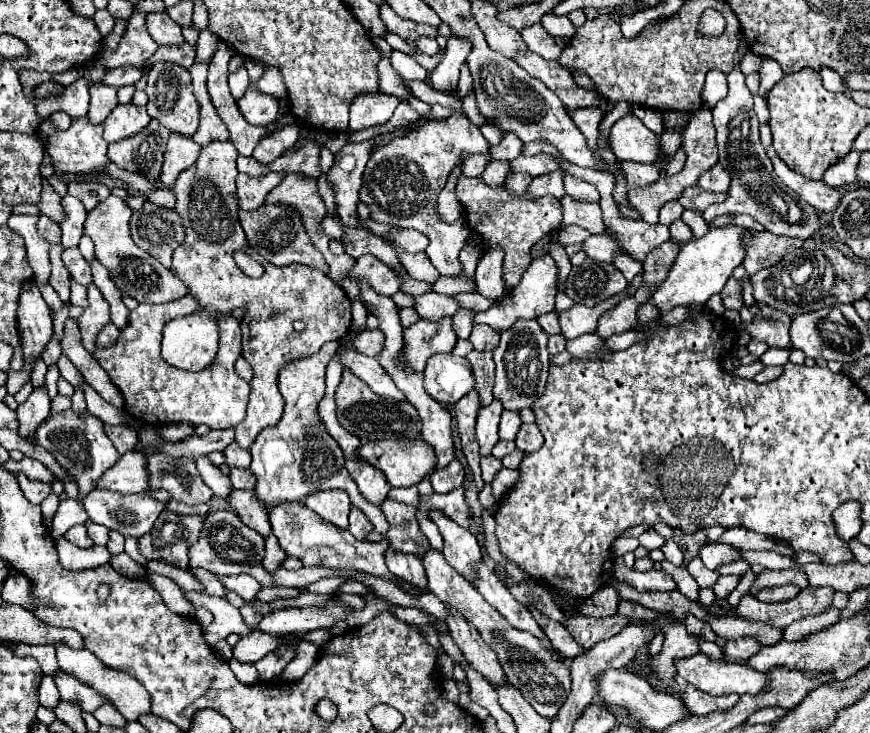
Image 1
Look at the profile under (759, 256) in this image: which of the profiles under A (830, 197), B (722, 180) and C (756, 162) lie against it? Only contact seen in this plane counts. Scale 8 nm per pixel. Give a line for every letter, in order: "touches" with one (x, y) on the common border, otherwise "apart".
A: apart
B: apart
C: touches (783, 235)

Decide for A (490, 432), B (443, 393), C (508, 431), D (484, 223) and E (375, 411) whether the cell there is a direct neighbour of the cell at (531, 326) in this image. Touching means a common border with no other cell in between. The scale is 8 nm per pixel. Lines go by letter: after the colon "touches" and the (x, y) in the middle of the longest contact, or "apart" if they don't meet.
A: touches (501, 401)
B: apart
C: touches (511, 410)
D: apart
E: apart

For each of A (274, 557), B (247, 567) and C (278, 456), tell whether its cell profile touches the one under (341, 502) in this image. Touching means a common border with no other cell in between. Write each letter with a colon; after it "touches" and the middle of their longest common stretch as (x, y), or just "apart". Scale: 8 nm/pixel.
A: apart
B: apart
C: touches (332, 489)

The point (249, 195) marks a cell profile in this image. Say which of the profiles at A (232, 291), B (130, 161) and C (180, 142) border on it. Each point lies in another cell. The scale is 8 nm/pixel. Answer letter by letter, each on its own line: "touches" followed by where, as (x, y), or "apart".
A: touches (236, 191)
B: apart
C: apart

